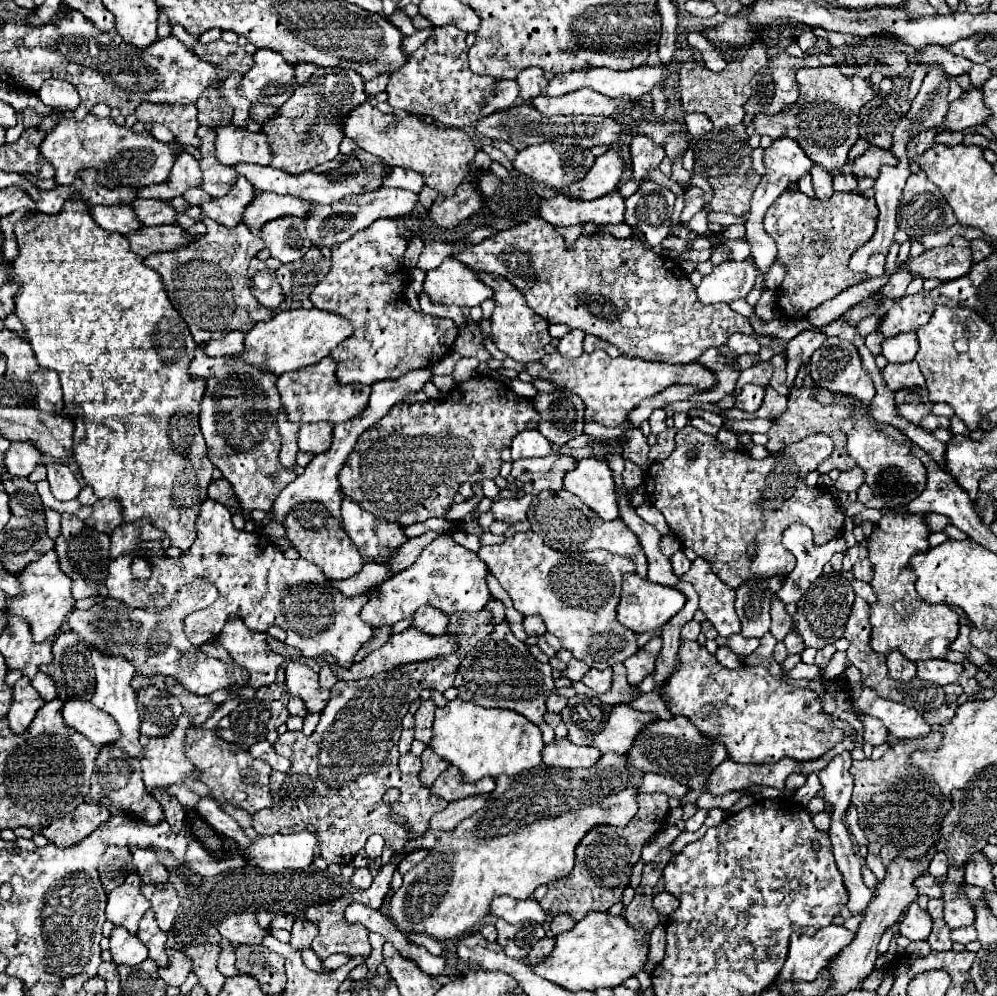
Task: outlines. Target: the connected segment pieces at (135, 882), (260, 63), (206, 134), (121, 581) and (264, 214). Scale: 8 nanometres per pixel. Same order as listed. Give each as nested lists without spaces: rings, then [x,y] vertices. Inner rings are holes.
[[[130,874],[124,880],[124,884],[120,884],[108,894],[106,918],[114,926],[122,926],[130,934],[136,934],[138,922],[148,908],[150,908],[150,902],[140,894],[140,876]]]
[[[260,48],[254,54],[252,68],[244,74],[238,84],[238,92],[246,96],[252,106],[254,104],[268,104],[268,106],[282,106],[294,92],[294,72],[292,66],[278,56],[278,52]]]
[[[200,126],[196,136],[200,138],[200,170],[204,174],[202,190],[212,196],[224,196],[230,190],[230,184],[234,184],[236,174],[232,166],[222,166],[218,160],[214,160],[214,130],[208,126]]]
[[[206,500],[206,504],[202,504],[202,512],[198,514],[196,530],[198,530],[198,536],[196,536],[194,544],[190,546],[190,550],[182,552],[178,558],[166,558],[164,550],[160,548],[160,540],[150,542],[150,548],[144,554],[144,558],[150,560],[154,564],[154,568],[152,568],[152,578],[146,582],[134,584],[134,576],[130,574],[130,564],[134,560],[134,554],[122,554],[116,560],[112,560],[110,562],[110,576],[106,580],[108,596],[118,598],[118,600],[126,600],[126,604],[130,608],[142,608],[146,612],[160,612],[162,608],[166,608],[170,604],[170,600],[174,600],[174,594],[184,584],[198,580],[198,578],[208,580],[218,588],[220,596],[212,606],[186,616],[186,636],[194,646],[202,646],[204,642],[214,640],[214,636],[220,634],[226,618],[234,614],[234,616],[240,616],[244,620],[244,624],[256,632],[266,632],[270,626],[274,626],[274,620],[276,620],[276,624],[282,626],[288,634],[286,644],[298,648],[302,652],[302,658],[308,658],[308,660],[314,658],[316,660],[320,656],[330,654],[336,658],[336,662],[342,668],[350,668],[358,648],[372,638],[370,624],[360,620],[360,610],[366,604],[366,594],[346,598],[340,592],[334,592],[334,588],[330,588],[330,584],[326,584],[328,578],[316,568],[316,564],[310,564],[304,558],[288,560],[274,546],[274,542],[268,536],[258,536],[254,532],[238,532],[232,526],[228,508],[214,502],[214,500]]]
[[[260,192],[244,210],[242,224],[248,228],[260,228],[262,224],[278,216],[300,216],[306,218],[310,202],[304,202],[294,196],[280,196],[274,192]]]

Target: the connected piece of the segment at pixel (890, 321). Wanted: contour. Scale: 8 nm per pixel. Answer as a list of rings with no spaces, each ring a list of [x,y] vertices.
[[[922,290],[914,296],[904,296],[894,302],[894,306],[880,318],[876,332],[882,338],[894,338],[904,332],[916,332],[932,316],[932,294]]]

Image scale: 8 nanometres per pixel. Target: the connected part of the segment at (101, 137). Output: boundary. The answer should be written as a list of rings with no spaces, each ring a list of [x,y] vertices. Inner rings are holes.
[[[88,114],[84,120],[64,118],[56,128],[42,140],[40,154],[56,170],[54,182],[58,186],[70,186],[76,178],[76,172],[94,168],[98,184],[106,188],[132,186],[140,188],[146,184],[162,184],[176,160],[168,144],[158,142],[150,132],[134,132],[122,126],[116,126],[112,118],[96,118]]]

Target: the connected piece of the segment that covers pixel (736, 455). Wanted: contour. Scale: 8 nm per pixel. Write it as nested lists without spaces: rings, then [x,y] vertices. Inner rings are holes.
[[[688,424],[686,428],[676,432],[676,448],[674,452],[652,466],[648,466],[644,474],[644,486],[648,492],[650,502],[662,512],[666,524],[674,532],[674,536],[682,542],[684,548],[694,548],[694,552],[706,560],[710,560],[712,570],[718,578],[722,578],[732,588],[738,588],[744,580],[750,578],[770,578],[770,576],[786,576],[796,566],[794,554],[790,554],[780,538],[782,532],[798,522],[806,524],[814,532],[814,544],[824,544],[836,538],[844,524],[844,512],[840,504],[830,496],[830,492],[820,488],[808,488],[804,484],[804,476],[818,468],[818,464],[834,450],[830,436],[814,434],[796,444],[790,444],[782,452],[770,454],[764,460],[752,460],[748,454],[740,450],[724,448],[714,436],[702,434],[698,428]],[[690,452],[696,452],[690,458]],[[748,544],[756,544],[758,552],[754,556],[748,554]]]

